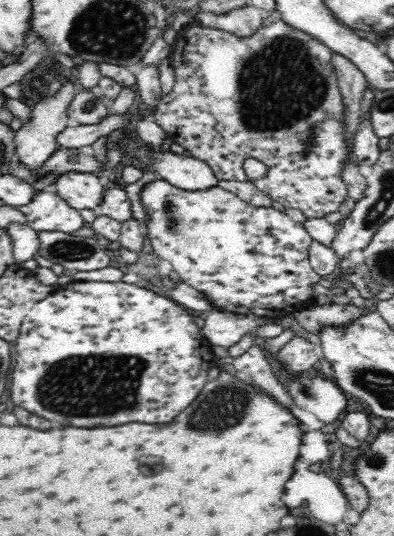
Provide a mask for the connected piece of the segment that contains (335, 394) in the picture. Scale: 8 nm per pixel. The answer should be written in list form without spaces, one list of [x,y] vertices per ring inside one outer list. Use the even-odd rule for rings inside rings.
[[[301,373],[297,377],[278,374],[284,390],[291,394],[294,404],[311,414],[315,414],[325,424],[339,420],[339,416],[346,412],[348,396],[333,382],[318,378],[311,378]]]

